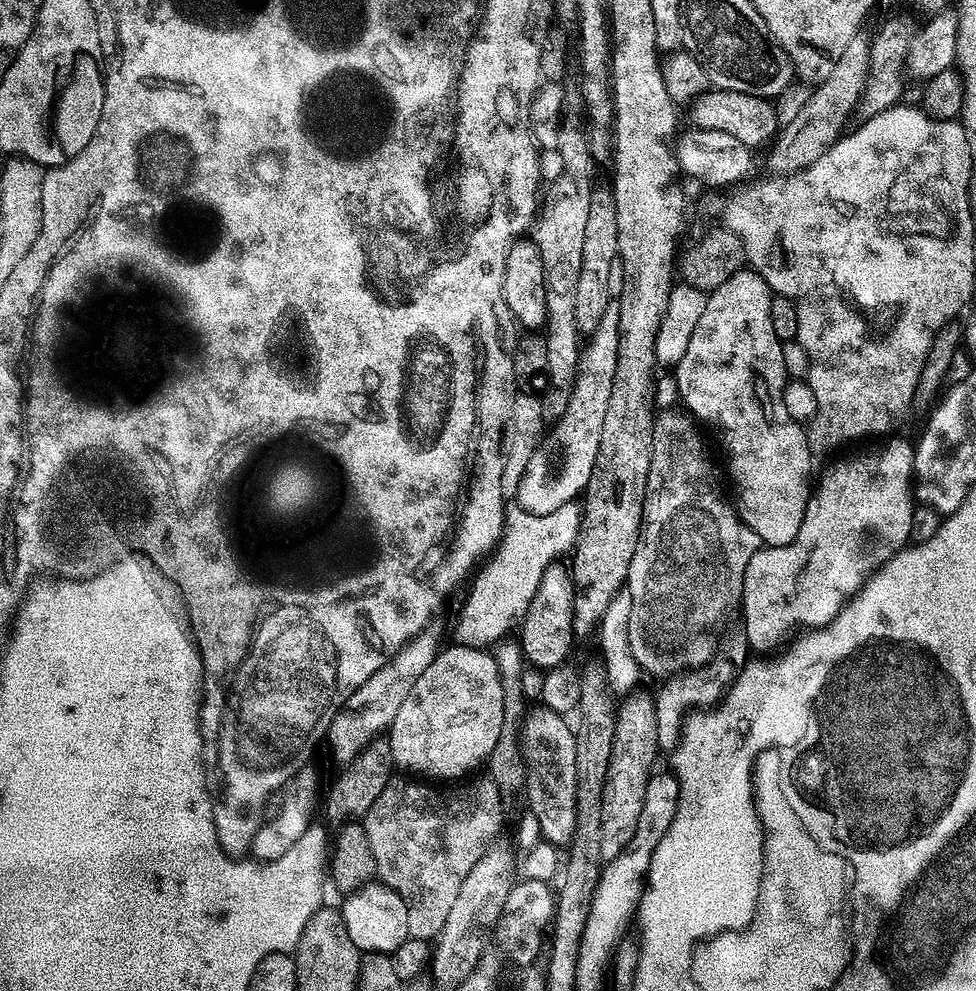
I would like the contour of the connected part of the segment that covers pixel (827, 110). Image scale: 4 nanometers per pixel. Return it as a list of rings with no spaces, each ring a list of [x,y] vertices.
[[[861,30],[850,38],[849,45],[835,63],[830,77],[823,80],[812,91],[811,98],[800,113],[777,133],[771,152],[766,160],[767,172],[776,178],[792,175],[809,168],[836,144],[847,129],[847,122],[857,111],[868,85],[871,33]]]

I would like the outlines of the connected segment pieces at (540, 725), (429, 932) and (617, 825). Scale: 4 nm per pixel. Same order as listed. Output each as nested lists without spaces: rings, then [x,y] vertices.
[[[543,706],[535,708],[527,713],[521,739],[527,765],[526,808],[538,818],[545,841],[555,846],[568,846],[575,833],[576,742],[563,715]]]
[[[393,775],[363,818],[362,825],[374,858],[376,876],[379,883],[385,884],[390,891],[400,895],[402,902],[406,902],[406,922],[411,929],[411,939],[435,941],[442,926],[446,926],[446,918],[458,899],[462,882],[466,882],[466,874],[470,874],[470,870],[474,870],[477,862],[493,847],[492,839],[500,832],[505,805],[490,775],[480,775],[443,786],[424,778]]]
[[[648,697],[634,698],[618,710],[616,734],[608,768],[608,778],[602,799],[601,858],[605,863],[612,861],[625,851],[633,840],[638,817],[645,801],[645,788],[653,773],[654,760],[659,755],[657,746],[657,722],[653,701]]]

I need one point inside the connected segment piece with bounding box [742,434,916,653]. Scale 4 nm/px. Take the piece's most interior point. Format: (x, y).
(859, 514)

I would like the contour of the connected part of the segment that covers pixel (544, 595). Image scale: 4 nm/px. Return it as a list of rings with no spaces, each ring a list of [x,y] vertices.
[[[556,566],[545,575],[540,589],[534,598],[524,619],[518,626],[518,645],[523,659],[537,670],[549,670],[561,667],[572,648],[574,633],[572,630],[572,578],[567,567]]]

